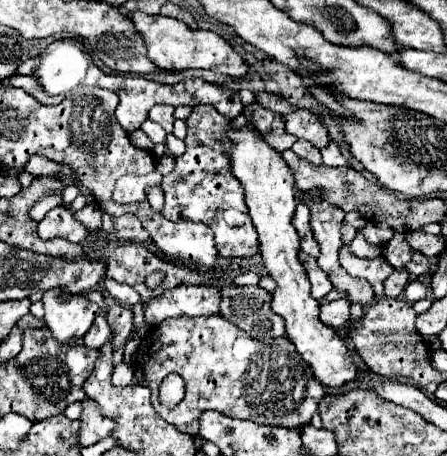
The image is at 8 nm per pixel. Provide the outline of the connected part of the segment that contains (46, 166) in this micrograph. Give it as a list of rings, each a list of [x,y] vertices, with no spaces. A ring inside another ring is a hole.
[[[34,156],[34,158],[30,158],[30,162],[26,164],[24,170],[30,172],[32,176],[36,176],[36,178],[40,178],[40,176],[52,176],[52,174],[64,174],[64,176],[72,178],[72,180],[80,186],[80,192],[82,192],[82,194],[86,194],[86,188],[84,188],[82,182],[72,174],[72,170],[70,170],[68,166],[62,166],[62,164],[50,162],[50,160],[42,158],[42,156]]]

